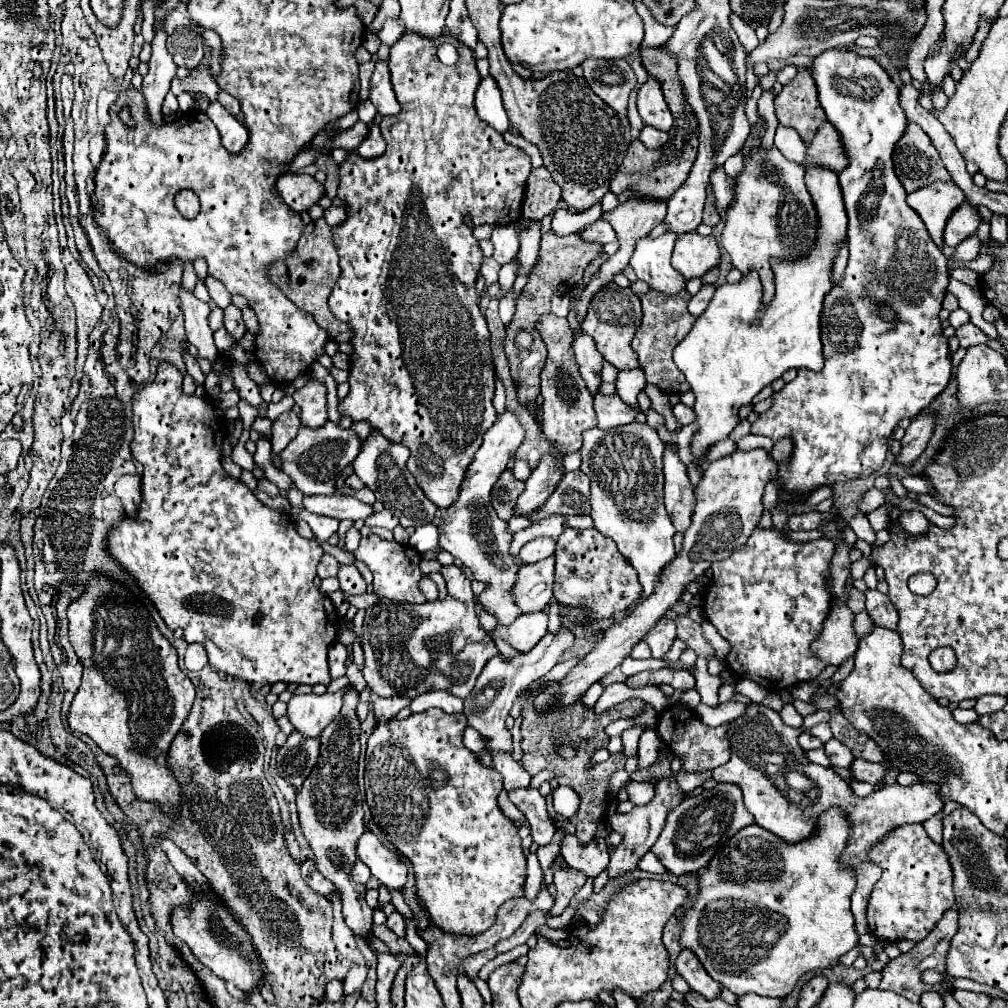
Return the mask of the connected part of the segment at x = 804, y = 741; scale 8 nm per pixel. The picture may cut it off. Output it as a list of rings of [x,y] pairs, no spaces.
[[[803,731],[803,733],[799,735],[799,745],[801,745],[803,749],[819,749],[819,747],[823,747],[823,743],[821,743],[815,735],[811,735],[809,731]]]

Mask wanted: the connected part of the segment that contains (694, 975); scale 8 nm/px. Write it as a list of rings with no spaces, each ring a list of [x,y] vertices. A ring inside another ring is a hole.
[[[683,949],[679,953],[679,957],[675,959],[675,969],[689,983],[689,987],[693,991],[701,993],[705,999],[719,997],[721,985],[709,977],[709,973],[701,967],[701,963],[699,963],[697,955],[693,955],[693,951]]]

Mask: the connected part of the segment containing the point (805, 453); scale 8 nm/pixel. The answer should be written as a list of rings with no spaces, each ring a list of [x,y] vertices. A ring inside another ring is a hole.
[[[837,47],[837,49],[823,51],[821,55],[817,55],[817,59],[813,59],[811,69],[813,69],[813,79],[815,79],[817,91],[819,91],[819,103],[821,103],[821,107],[825,109],[827,119],[829,119],[829,121],[837,127],[837,131],[841,133],[841,139],[843,139],[843,145],[845,145],[845,153],[847,153],[847,157],[849,157],[849,161],[851,161],[849,167],[843,169],[843,171],[839,173],[839,175],[841,175],[839,183],[841,183],[841,189],[843,189],[843,199],[845,199],[845,207],[847,207],[847,215],[849,215],[849,231],[847,231],[847,235],[849,235],[849,239],[847,239],[849,257],[843,283],[851,283],[853,287],[867,287],[867,283],[875,277],[875,271],[873,271],[875,267],[873,267],[873,263],[875,263],[875,247],[877,247],[877,255],[879,255],[879,259],[877,259],[877,291],[873,289],[873,295],[867,293],[867,291],[871,291],[871,289],[865,289],[863,293],[847,293],[843,287],[835,285],[835,289],[831,291],[831,295],[825,297],[823,315],[821,315],[821,341],[823,341],[825,367],[819,372],[814,372],[805,368],[798,369],[797,377],[795,377],[791,383],[787,383],[781,391],[777,391],[777,393],[771,395],[771,397],[773,397],[773,405],[771,405],[765,413],[761,413],[761,415],[757,417],[757,421],[751,423],[751,433],[753,433],[753,435],[771,437],[773,443],[777,443],[779,439],[785,439],[785,437],[791,437],[791,441],[793,441],[791,457],[789,457],[785,463],[779,465],[779,481],[781,481],[779,501],[781,501],[781,503],[793,503],[793,501],[805,497],[807,493],[811,493],[811,491],[815,491],[815,489],[819,489],[819,487],[823,487],[823,485],[835,485],[835,483],[839,483],[839,481],[849,481],[849,479],[857,479],[857,477],[869,477],[871,473],[875,473],[875,471],[883,465],[883,461],[885,461],[887,437],[891,435],[893,427],[895,427],[901,419],[905,419],[905,417],[907,417],[907,419],[913,419],[921,409],[925,409],[925,407],[945,389],[945,385],[949,383],[949,379],[951,379],[951,375],[953,375],[953,365],[951,365],[951,359],[949,359],[947,337],[941,333],[941,323],[939,323],[939,317],[937,317],[939,311],[941,311],[941,301],[943,301],[945,293],[947,293],[947,283],[949,283],[947,259],[945,259],[945,255],[939,251],[939,247],[929,239],[929,233],[925,231],[925,225],[923,225],[923,221],[919,219],[919,215],[905,203],[907,193],[905,193],[905,189],[901,187],[901,183],[899,183],[899,179],[897,179],[897,175],[895,175],[895,171],[893,171],[893,159],[891,159],[891,155],[893,155],[895,143],[901,139],[901,135],[903,135],[903,131],[905,131],[905,127],[907,127],[905,113],[901,111],[899,99],[897,99],[897,97],[899,97],[899,87],[891,81],[891,77],[887,75],[887,71],[885,71],[875,59],[871,59],[871,57],[861,57],[861,55],[857,55],[857,53],[855,53],[853,49],[849,49],[849,47]],[[875,299],[887,303],[889,307],[893,307],[893,309],[899,313],[899,321],[897,321],[897,323],[887,323],[887,321],[879,319],[879,317],[877,317],[877,311],[875,311],[875,305],[871,303],[871,301],[875,301]]]

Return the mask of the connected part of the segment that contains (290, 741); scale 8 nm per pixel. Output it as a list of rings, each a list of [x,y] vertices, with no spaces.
[[[293,731],[287,737],[287,743],[279,747],[277,753],[277,771],[295,787],[299,789],[307,775],[311,773],[313,765],[319,759],[319,745],[317,737],[305,739],[299,731]]]

